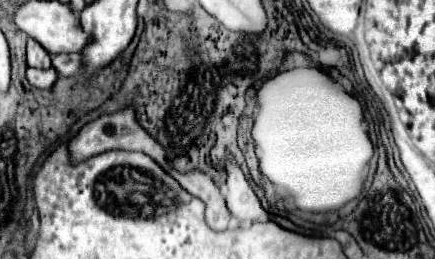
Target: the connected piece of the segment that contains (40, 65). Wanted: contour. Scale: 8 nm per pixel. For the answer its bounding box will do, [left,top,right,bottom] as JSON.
[28,41,50,69]

